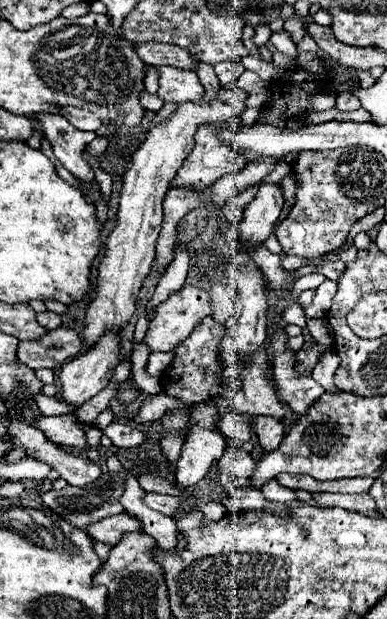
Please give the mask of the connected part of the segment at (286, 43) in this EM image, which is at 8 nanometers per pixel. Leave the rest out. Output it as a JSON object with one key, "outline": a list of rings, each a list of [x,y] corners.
{"outline":[[[287,31],[273,33],[273,35],[271,35],[271,45],[273,45],[277,51],[281,51],[281,53],[285,53],[285,55],[289,55],[289,57],[297,57],[297,47],[295,47],[295,43],[291,41],[291,37],[289,37]]]}

